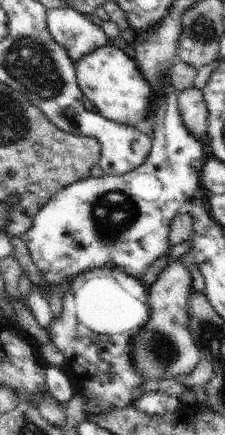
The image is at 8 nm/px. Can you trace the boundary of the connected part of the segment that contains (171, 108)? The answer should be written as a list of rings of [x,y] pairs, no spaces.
[[[164,75],[160,84],[161,91],[156,102],[157,108],[154,110],[154,120],[149,124],[153,143],[147,161],[122,176],[90,176],[59,190],[36,214],[32,226],[22,236],[26,240],[34,264],[46,280],[46,290],[41,291],[45,297],[50,290],[50,284],[67,287],[80,273],[96,267],[120,267],[128,274],[140,277],[157,258],[168,253],[172,247],[169,241],[172,219],[188,200],[192,200],[194,192],[201,186],[201,172],[207,157],[203,142],[184,124],[179,111],[178,92],[170,77]]]

